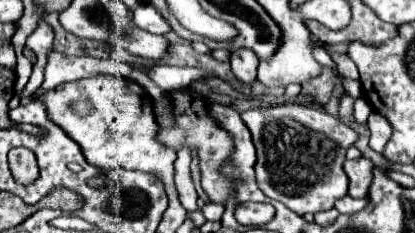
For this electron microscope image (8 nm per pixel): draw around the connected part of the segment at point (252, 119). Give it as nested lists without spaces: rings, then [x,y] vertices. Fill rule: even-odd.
[[[268,106],[268,108],[254,108],[240,114],[242,122],[248,126],[252,134],[252,142],[256,146],[258,162],[256,162],[256,180],[260,190],[272,198],[288,206],[292,212],[304,216],[308,212],[316,214],[322,210],[334,208],[334,202],[348,194],[348,176],[342,170],[346,150],[354,146],[358,140],[358,132],[340,122],[338,118],[326,114],[320,108],[310,106]]]

